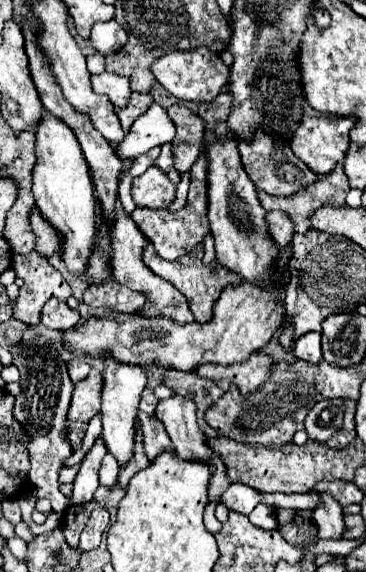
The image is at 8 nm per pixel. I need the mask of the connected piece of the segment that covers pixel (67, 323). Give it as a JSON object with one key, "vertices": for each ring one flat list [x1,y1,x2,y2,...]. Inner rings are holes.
{"vertices":[[49,299,41,311,41,323,49,329,57,329,57,331,67,331,71,327,75,327,79,323,79,313,75,309,71,309,65,301,57,301,57,299]]}

